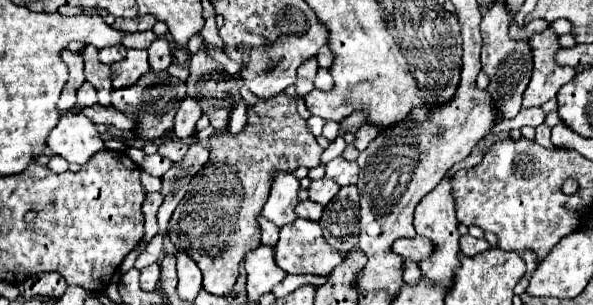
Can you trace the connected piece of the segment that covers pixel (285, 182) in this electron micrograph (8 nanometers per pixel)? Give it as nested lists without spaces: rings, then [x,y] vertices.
[[[273,172],[271,194],[261,214],[279,228],[291,224],[297,218],[293,212],[299,202],[297,192],[299,192],[299,180],[293,172]]]

